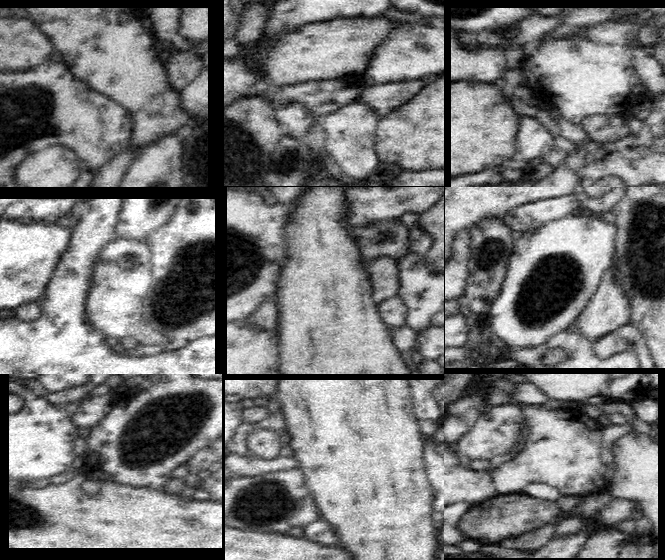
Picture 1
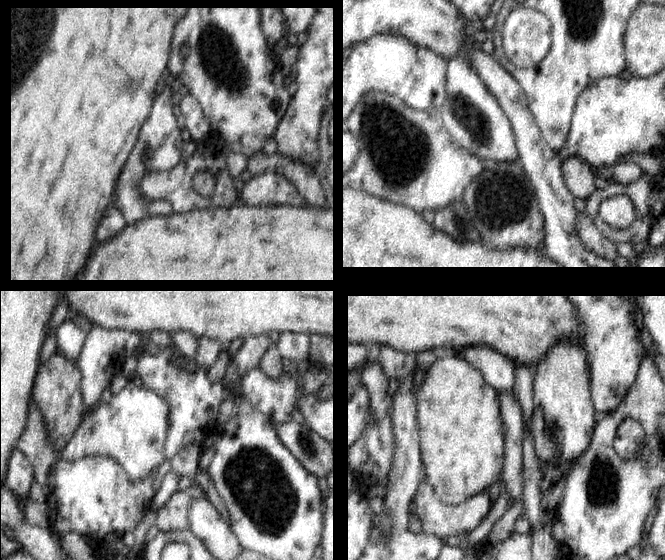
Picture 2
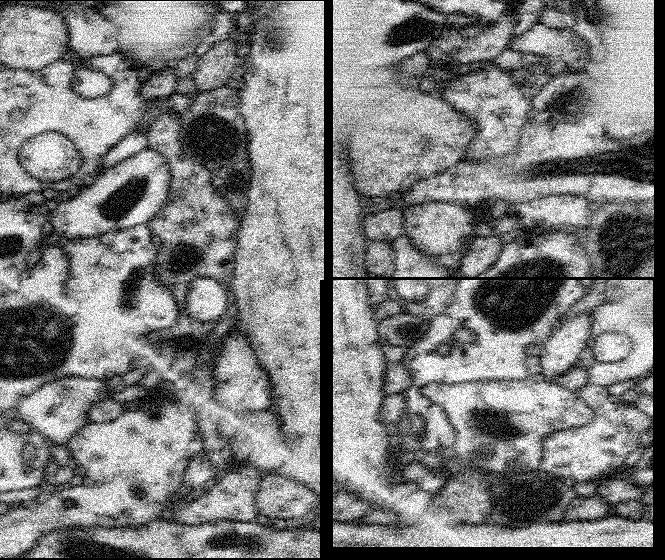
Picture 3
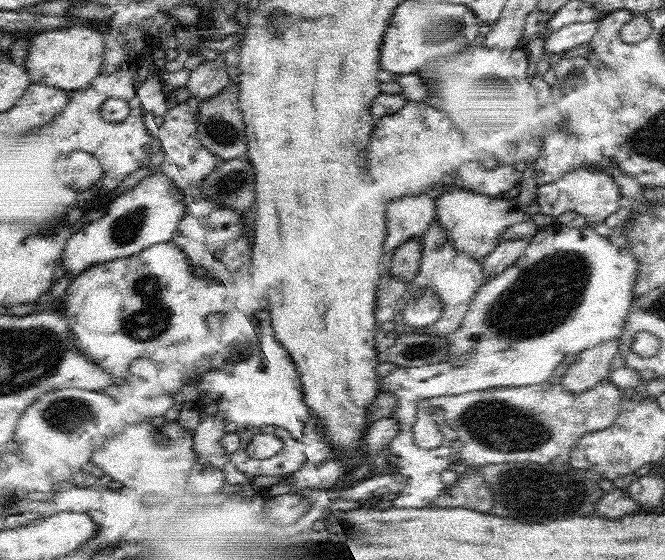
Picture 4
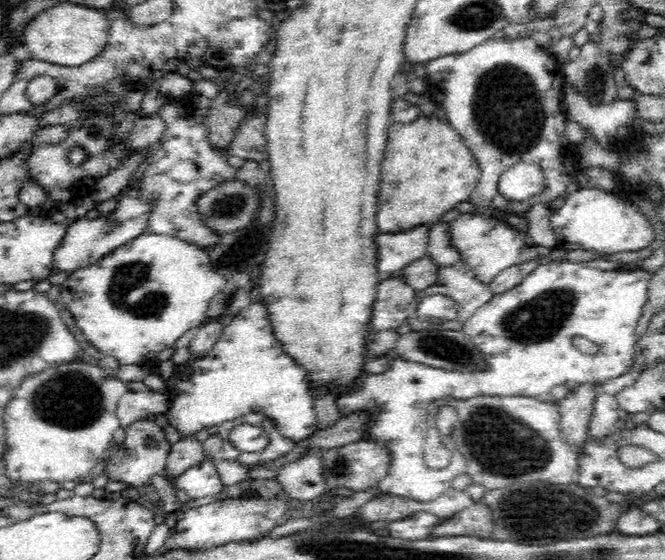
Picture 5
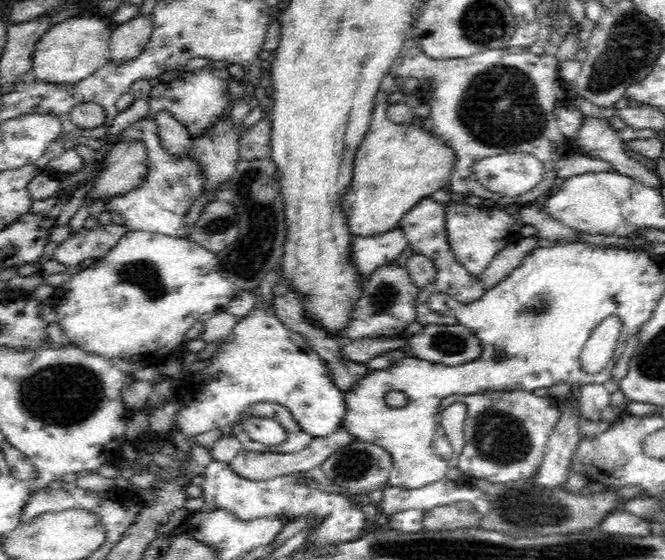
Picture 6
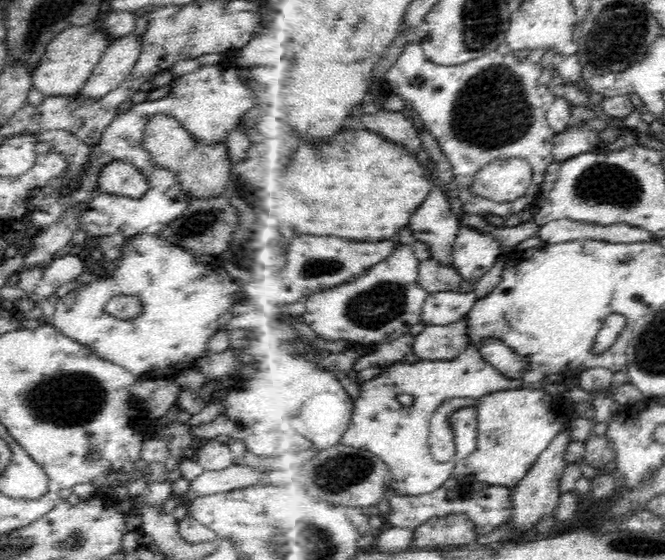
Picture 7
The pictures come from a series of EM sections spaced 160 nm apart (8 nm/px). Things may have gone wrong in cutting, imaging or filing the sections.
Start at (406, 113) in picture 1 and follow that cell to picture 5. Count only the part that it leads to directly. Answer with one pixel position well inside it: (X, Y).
(425, 170)

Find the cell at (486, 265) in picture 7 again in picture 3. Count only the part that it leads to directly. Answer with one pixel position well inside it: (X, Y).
(441, 229)

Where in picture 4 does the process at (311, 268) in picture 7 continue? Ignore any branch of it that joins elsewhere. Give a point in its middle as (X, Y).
(409, 218)

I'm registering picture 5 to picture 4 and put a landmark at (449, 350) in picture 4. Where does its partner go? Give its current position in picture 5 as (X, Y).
(460, 347)

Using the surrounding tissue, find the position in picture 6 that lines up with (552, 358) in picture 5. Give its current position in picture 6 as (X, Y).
(552, 346)

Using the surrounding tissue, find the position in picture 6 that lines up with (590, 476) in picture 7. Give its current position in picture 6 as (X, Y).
(590, 483)

